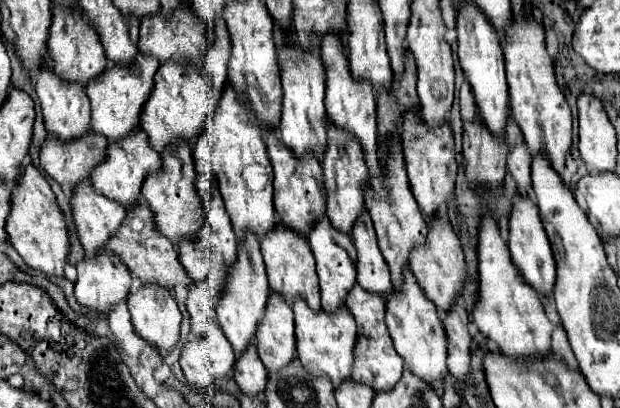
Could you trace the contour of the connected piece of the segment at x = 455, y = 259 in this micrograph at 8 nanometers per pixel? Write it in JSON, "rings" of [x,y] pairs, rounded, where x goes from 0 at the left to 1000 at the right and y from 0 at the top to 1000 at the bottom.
{"rings":[[[702,525],[692,539],[685,534],[685,544],[689,544],[689,578],[676,603],[669,603],[669,613],[663,613],[660,652],[676,701],[685,711],[689,730],[702,740],[711,770],[718,770],[750,696],[750,637],[747,637],[740,583],[731,569],[731,554],[718,529]]]}

